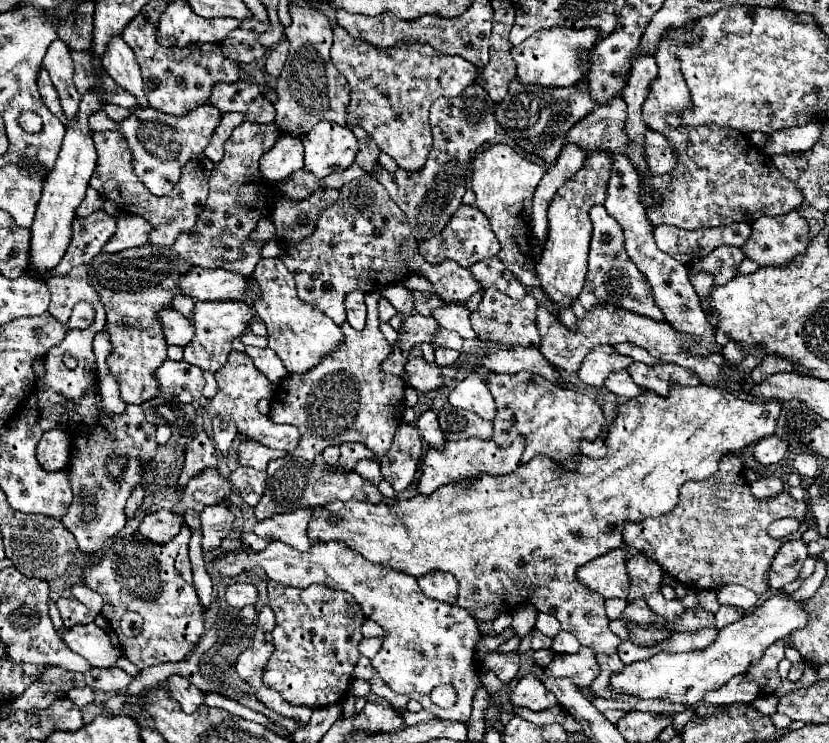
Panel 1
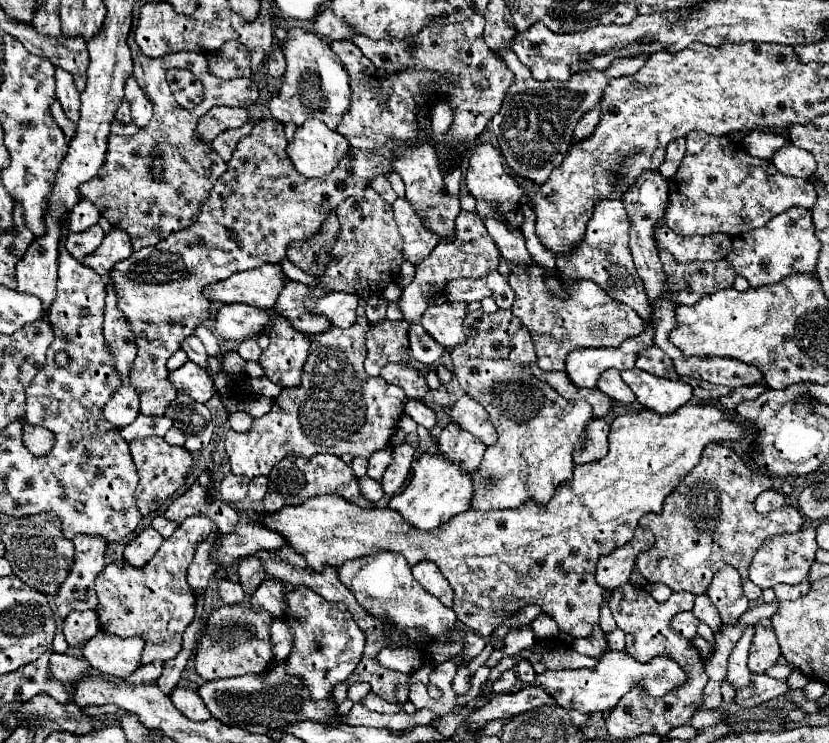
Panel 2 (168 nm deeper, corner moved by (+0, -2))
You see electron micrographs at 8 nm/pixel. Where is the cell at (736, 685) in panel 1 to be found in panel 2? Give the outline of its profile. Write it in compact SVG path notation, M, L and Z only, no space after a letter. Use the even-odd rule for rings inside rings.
M748 626L730 652L726 678L728 682L734 684L734 688L750 686L750 670L746 668L746 660L748 660L748 648L752 644L752 636L754 636L754 626Z

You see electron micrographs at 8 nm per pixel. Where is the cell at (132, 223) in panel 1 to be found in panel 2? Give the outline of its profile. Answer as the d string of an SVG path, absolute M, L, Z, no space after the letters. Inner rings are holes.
M112 228L110 234L104 236L102 244L92 254L88 254L82 260L82 264L90 266L100 276L106 276L106 274L110 274L110 270L114 268L116 262L128 258L130 254L132 254L130 236L126 232L122 232L122 230Z

